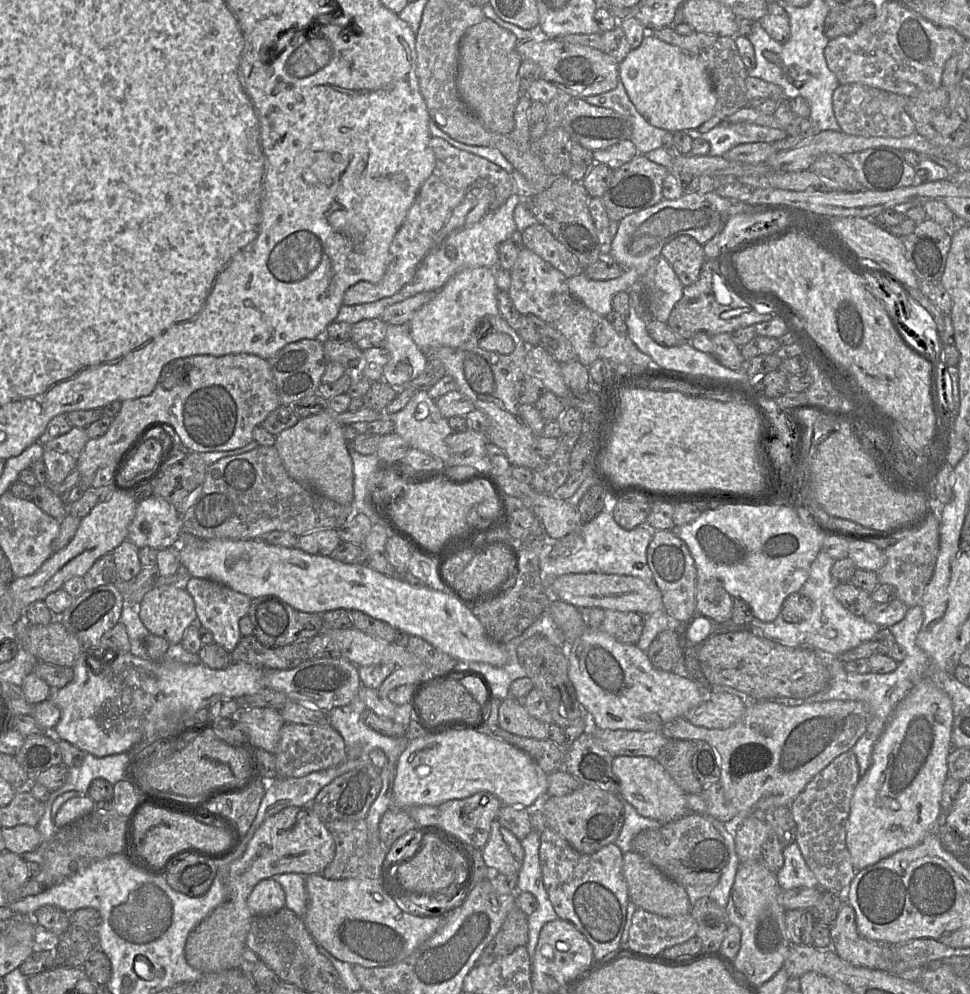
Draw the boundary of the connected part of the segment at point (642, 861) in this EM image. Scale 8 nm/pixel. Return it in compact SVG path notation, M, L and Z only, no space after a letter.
M623 853L623 874L628 885L629 898L637 908L666 918L690 913L692 905L685 887L669 879L639 853Z

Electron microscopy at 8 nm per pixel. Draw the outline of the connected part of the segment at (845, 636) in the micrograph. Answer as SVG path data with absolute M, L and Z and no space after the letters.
M821 549L810 566L808 579L798 591L812 601L812 613L807 620L789 623L781 614L772 622L763 622L754 617L751 626L757 629L756 632L787 647L811 647L824 656L840 656L871 640L881 627L866 621L863 616L854 615L836 599L834 596L836 582L831 575L833 562L834 559Z

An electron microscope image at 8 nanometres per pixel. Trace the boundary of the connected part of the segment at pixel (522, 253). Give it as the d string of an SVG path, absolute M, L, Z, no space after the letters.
M526 247L519 249L516 262L510 270L510 280L508 295L517 311L521 315L534 314L547 323L551 323L551 312L548 307L550 296L569 292L568 278Z

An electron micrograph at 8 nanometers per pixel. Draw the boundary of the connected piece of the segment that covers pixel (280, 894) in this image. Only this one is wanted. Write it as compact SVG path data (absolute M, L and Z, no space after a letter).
M273 878L263 879L251 891L247 904L253 915L276 913L285 907L285 892Z

